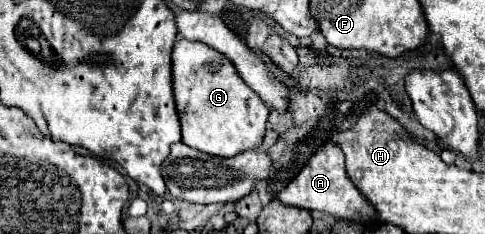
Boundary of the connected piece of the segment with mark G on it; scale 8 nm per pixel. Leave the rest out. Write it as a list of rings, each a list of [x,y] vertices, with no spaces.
[[[179,39],[173,47],[173,89],[175,89],[175,101],[177,101],[185,145],[195,147],[209,155],[217,155],[217,157],[233,157],[241,151],[261,147],[267,117],[269,117],[269,107],[237,75],[237,71],[233,71],[233,65],[229,63],[229,59],[225,59],[225,55],[221,55],[219,51],[213,51],[211,47],[205,47],[203,43]]]

